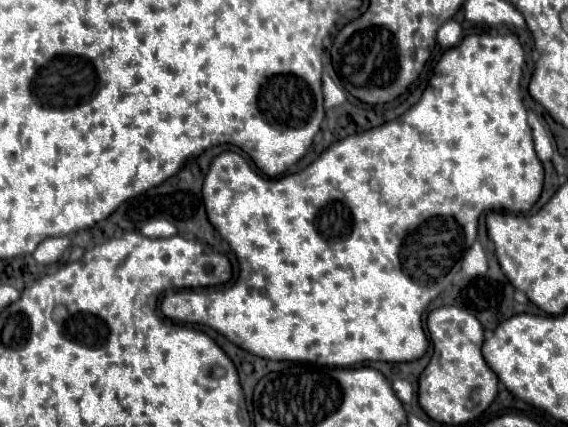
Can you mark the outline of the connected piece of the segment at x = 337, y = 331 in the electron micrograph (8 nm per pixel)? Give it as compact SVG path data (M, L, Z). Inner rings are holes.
M483 32L466 35L460 45L444 51L444 55L434 67L430 85L424 89L420 101L412 105L404 115L380 127L368 129L364 133L348 135L346 139L332 143L314 163L310 163L300 173L272 179L256 173L240 153L228 151L214 157L214 161L210 163L210 171L204 179L202 197L204 197L206 213L210 209L210 223L216 227L222 239L226 239L230 249L236 253L236 256L232 252L227 253L232 266L234 283L220 288L200 288L198 291L182 289L182 291L167 292L160 305L164 317L180 323L208 325L214 331L222 333L234 345L242 347L244 351L272 361L310 361L307 363L320 363L330 367L352 367L362 361L406 363L422 357L428 349L428 339L422 329L422 311L428 307L428 303L434 297L442 293L446 281L444 277L474 243L478 231L476 227L478 217L490 209L526 213L540 197L544 169L534 151L532 129L526 123L526 109L524 109L520 86L522 65L524 65L524 51L515 34L494 35L494 33ZM306 221L310 221L316 229L306 229Z

